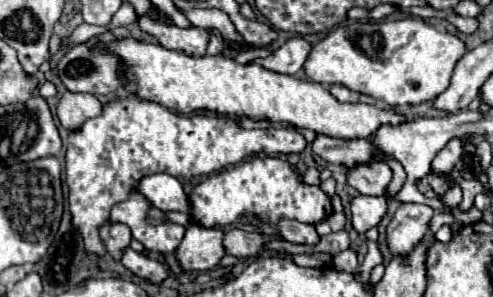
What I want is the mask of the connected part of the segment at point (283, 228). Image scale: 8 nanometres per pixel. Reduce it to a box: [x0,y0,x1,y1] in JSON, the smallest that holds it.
[276,217,320,245]

